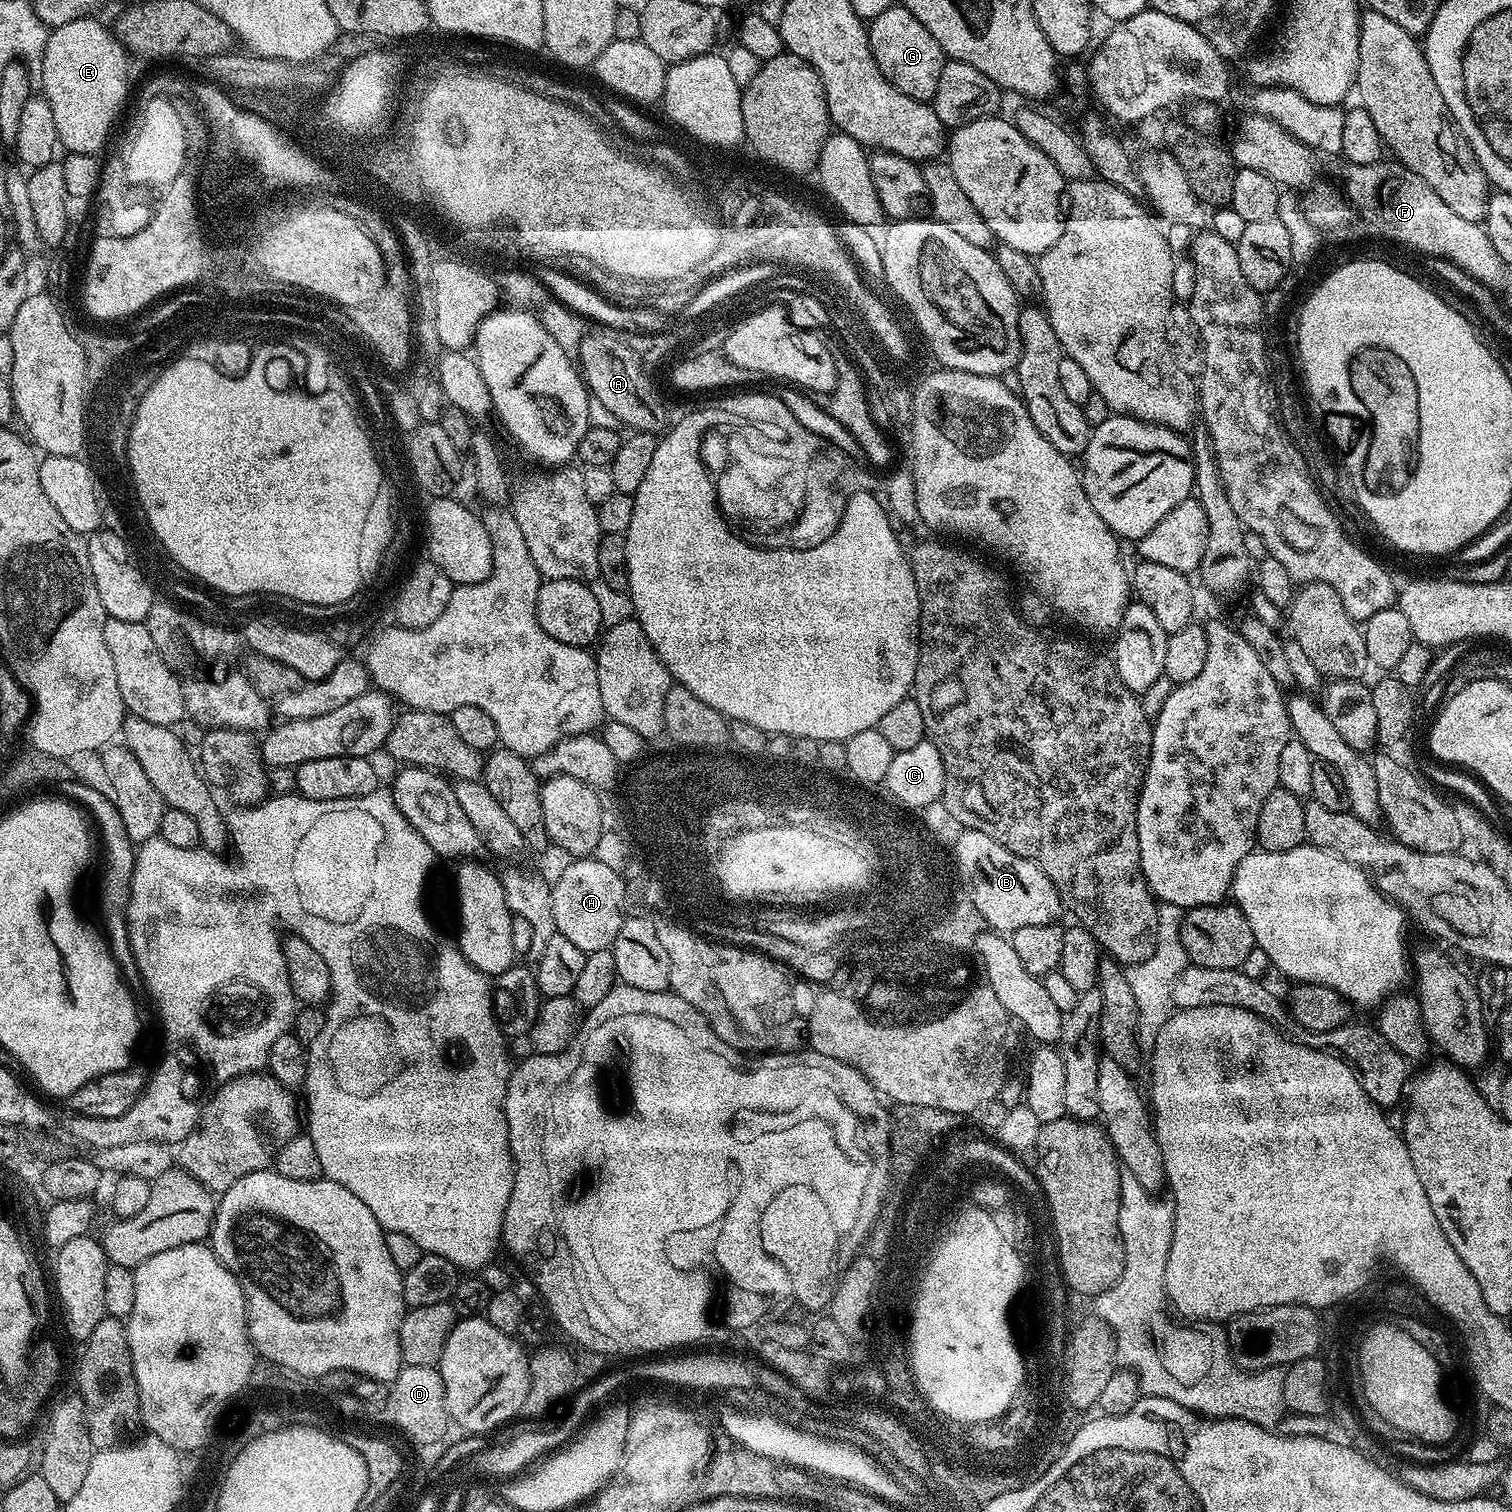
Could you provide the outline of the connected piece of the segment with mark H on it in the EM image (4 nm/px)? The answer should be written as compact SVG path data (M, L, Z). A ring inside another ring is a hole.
M576 858L560 872L560 877L552 884L552 905L554 922L559 935L570 938L578 950L585 954L594 950L611 948L622 922L624 912L625 877L616 873L605 863L595 858Z

